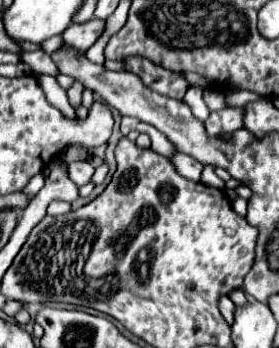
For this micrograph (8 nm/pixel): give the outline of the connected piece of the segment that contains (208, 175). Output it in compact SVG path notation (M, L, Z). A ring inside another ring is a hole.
M205 167L205 169L203 169L203 173L201 173L201 181L203 181L205 185L217 187L217 189L223 189L223 185L225 185L225 181L221 181L221 179L215 175L213 167Z

